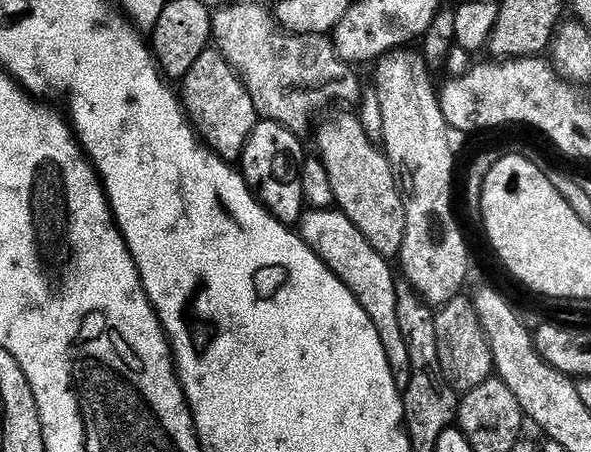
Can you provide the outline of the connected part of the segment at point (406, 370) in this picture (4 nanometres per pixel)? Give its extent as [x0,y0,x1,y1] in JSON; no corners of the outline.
[299,209,413,391]

